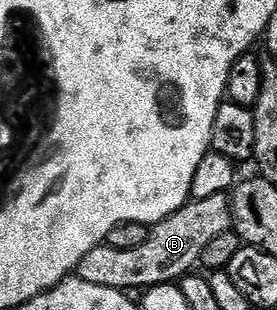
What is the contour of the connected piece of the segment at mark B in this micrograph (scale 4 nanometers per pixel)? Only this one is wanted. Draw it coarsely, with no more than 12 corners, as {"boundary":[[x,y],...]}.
{"boundary":[[226,193],[188,200],[138,248],[93,248],[77,276],[124,292],[175,284],[232,226]]}

